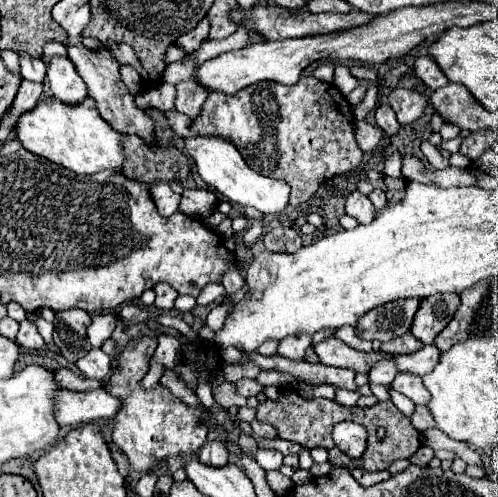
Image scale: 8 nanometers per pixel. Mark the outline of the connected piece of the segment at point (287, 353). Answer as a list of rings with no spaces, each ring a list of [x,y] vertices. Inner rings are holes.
[[[300,334],[300,336],[286,336],[278,344],[278,354],[290,360],[304,360],[306,348],[312,344],[310,334]]]

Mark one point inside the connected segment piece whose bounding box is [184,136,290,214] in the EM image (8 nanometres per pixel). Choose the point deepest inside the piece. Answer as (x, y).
(220, 165)

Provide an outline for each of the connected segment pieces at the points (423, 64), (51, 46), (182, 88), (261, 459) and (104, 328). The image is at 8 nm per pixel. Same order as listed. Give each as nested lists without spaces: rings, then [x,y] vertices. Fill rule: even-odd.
[[[430,56],[416,58],[414,60],[414,72],[430,90],[438,90],[438,88],[448,84],[448,78],[440,72],[438,64]]]
[[[48,40],[44,44],[44,60],[50,60],[50,56],[54,56],[54,54],[66,54],[66,48],[58,40]]]
[[[190,76],[188,80],[176,84],[176,100],[174,100],[174,108],[190,118],[196,118],[200,114],[200,108],[204,104],[204,100],[208,98],[210,90],[204,88],[194,76]]]
[[[258,450],[256,452],[256,462],[264,468],[264,470],[278,470],[282,466],[282,452],[278,450]]]
[[[96,314],[92,316],[92,324],[88,328],[88,338],[94,348],[100,348],[106,338],[110,338],[112,330],[116,328],[116,316],[114,314]]]

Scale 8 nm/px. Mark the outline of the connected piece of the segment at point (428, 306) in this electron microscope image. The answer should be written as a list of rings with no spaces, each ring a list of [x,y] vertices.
[[[436,294],[422,300],[410,332],[424,344],[432,344],[442,328],[448,326],[460,304],[458,294]]]

